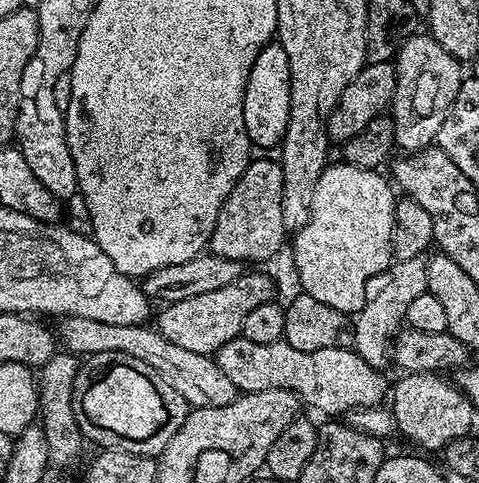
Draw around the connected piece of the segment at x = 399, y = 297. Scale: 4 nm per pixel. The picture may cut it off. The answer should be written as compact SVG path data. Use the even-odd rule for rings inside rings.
M424 257L393 260L383 273L374 275L366 283L366 299L360 312L354 317L354 348L356 354L375 369L383 370L392 357L392 342L405 324L404 316L410 311L410 302L418 295L428 292L428 280L424 277L426 261Z

